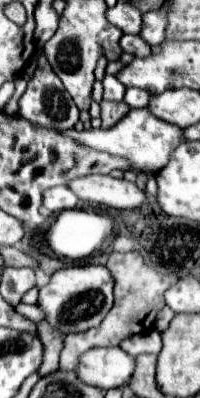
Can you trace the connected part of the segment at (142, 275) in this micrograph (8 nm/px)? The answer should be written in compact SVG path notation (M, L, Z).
M111 252L105 266L109 268L113 282L115 282L115 286L113 286L115 304L99 326L89 328L79 334L67 334L65 348L61 350L61 356L59 356L59 370L75 370L75 366L79 364L79 356L89 348L119 346L123 338L137 334L137 332L143 332L149 322L149 314L155 310L161 310L165 306L165 300L163 300L165 290L179 280L173 274L159 274L159 272L151 270L149 266L145 266L139 252L125 252L125 254Z

